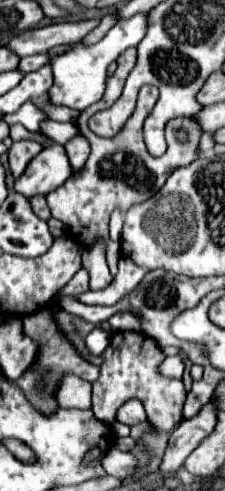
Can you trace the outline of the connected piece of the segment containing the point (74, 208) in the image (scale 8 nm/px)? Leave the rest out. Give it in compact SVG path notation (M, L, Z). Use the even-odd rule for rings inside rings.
M136 47L126 49L116 59L116 63L118 63L118 69L108 79L106 91L104 91L102 99L98 103L90 105L78 117L78 129L88 137L88 141L92 145L92 153L90 153L86 165L80 171L76 171L68 179L68 183L64 183L62 187L58 187L58 189L54 189L54 191L50 191L46 195L46 201L48 201L48 207L52 211L52 217L60 219L68 227L68 233L74 235L74 239L78 243L82 243L82 247L90 247L92 243L96 243L96 239L100 235L106 237L106 241L108 241L108 257L106 259L108 259L108 265L110 265L112 275L116 273L118 249L116 249L116 243L108 239L108 219L110 219L110 213L116 207L120 207L122 211L126 211L134 203L142 203L142 201L150 199L166 183L168 175L176 167L188 165L190 161L194 161L198 157L200 137L202 137L202 127L198 127L198 123L194 123L194 115L190 115L190 117L176 117L176 119L169 121L165 127L166 153L162 157L150 157L150 153L146 151L146 145L142 143L142 123L150 115L150 111L154 109L154 105L158 101L158 88L146 85L140 89L138 105L136 105L134 113L130 115L130 119L126 121L126 125L122 127L122 131L118 131L118 135L114 135L110 139L104 139L104 137L92 133L90 127L88 127L88 119L94 113L98 113L102 109L108 109L118 99L118 95L120 95L120 91L124 87L124 81L126 81L128 73L132 71L134 63L136 63ZM186 127L190 127L190 131L188 131L188 143L186 145L180 145L174 139L174 133L176 133L176 129L186 129Z

